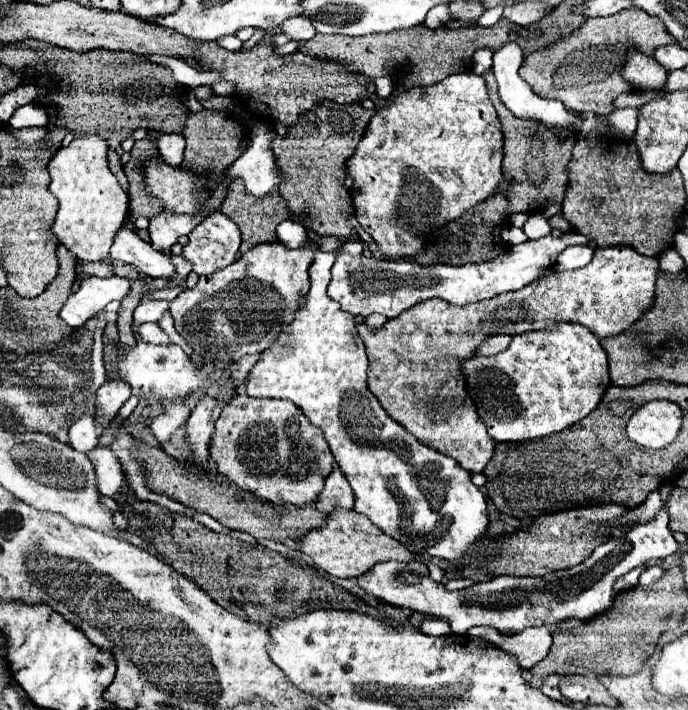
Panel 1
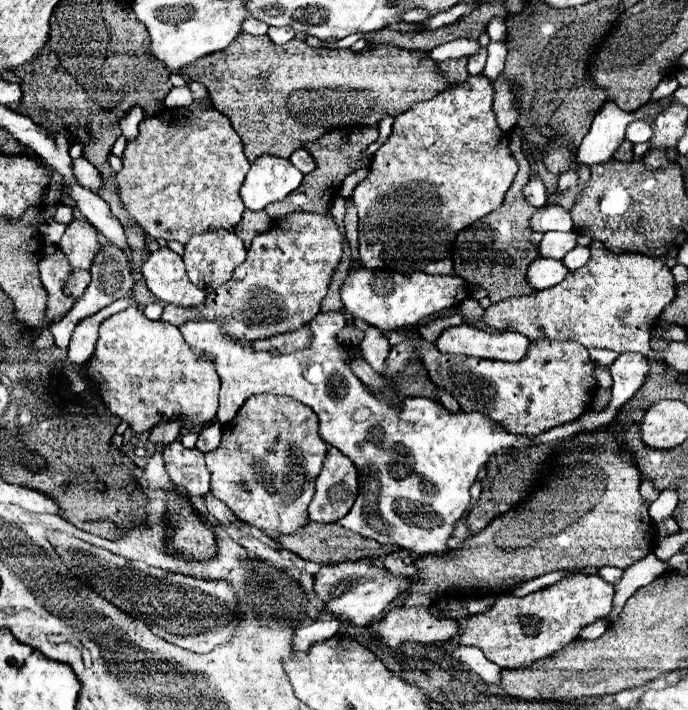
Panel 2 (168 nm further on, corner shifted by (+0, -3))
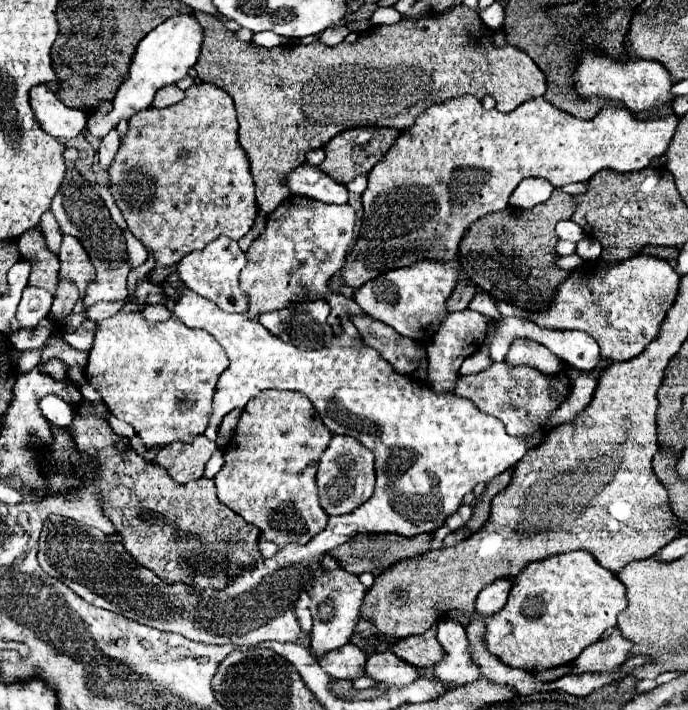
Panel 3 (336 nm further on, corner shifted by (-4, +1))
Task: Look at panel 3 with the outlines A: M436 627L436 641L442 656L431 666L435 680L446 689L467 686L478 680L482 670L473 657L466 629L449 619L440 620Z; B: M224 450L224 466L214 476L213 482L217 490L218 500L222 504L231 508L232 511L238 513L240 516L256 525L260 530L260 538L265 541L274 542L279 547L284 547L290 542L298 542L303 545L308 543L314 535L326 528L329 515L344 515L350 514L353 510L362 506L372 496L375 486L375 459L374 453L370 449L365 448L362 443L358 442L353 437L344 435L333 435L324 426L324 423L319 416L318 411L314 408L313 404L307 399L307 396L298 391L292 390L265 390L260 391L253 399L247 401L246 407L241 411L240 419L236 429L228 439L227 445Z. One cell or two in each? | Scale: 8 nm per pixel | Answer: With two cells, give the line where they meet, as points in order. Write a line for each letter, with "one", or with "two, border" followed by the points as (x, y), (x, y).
A: one
B: two, border (333, 435), (317, 462), (315, 474), (318, 501), (328, 515)

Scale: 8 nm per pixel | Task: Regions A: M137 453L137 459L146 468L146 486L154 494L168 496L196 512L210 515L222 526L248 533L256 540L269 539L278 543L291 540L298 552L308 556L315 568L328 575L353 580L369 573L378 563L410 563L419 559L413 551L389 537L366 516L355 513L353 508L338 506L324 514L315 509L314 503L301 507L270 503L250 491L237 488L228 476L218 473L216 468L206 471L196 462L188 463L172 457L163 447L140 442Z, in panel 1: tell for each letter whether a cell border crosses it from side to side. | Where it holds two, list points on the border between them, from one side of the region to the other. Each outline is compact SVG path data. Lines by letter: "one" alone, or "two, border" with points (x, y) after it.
A: two, border (326, 514), (319, 526), (302, 531), (299, 530), (291, 539)

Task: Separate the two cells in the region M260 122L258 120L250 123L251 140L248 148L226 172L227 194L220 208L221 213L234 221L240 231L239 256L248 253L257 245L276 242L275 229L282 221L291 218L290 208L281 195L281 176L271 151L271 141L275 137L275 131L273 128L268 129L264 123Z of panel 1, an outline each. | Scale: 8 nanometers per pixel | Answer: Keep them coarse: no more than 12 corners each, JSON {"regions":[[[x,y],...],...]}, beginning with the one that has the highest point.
{"regions":[[[250,123],[248,148],[226,172],[247,193],[267,195],[281,184],[271,151],[275,131]],[[228,181],[220,210],[240,231],[239,256],[277,241],[291,218],[282,187],[257,197]]]}

